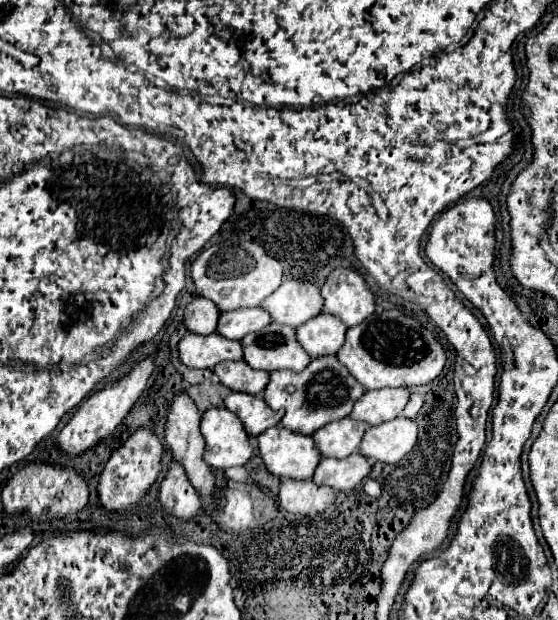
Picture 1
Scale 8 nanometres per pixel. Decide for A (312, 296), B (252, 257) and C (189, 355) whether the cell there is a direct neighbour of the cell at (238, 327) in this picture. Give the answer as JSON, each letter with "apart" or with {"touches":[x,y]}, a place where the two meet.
{"A":{"touches":[266,311]},"B":{"touches":[240,308]},"C":{"touches":[227,338]}}

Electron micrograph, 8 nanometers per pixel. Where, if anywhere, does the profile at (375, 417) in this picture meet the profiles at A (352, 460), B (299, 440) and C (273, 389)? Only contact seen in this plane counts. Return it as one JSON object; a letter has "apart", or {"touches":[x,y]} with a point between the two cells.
{"A":"apart","B":"apart","C":{"touches":[355,403]}}

